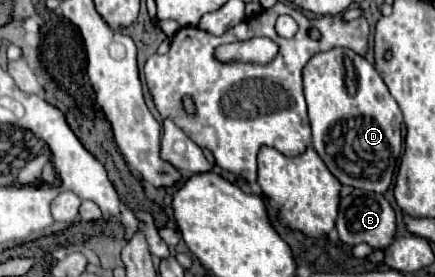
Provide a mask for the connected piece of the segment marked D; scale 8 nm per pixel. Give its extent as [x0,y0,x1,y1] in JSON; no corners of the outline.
[304,49,402,193]

